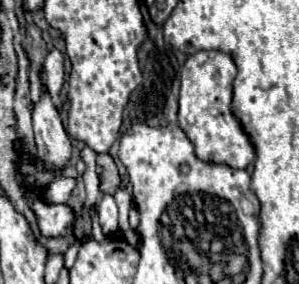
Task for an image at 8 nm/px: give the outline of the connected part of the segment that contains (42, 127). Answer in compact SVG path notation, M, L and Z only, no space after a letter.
M41 83L41 99L35 103L31 115L39 157L47 163L47 167L63 169L67 159L71 157L71 143L43 83Z

